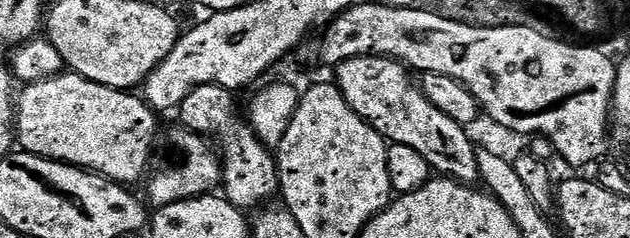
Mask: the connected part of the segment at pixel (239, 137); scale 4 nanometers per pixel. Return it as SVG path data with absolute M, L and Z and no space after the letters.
M222 86L195 88L179 107L180 125L184 129L192 130L194 134L208 136L213 140L221 138L219 157L223 196L242 212L250 212L249 210L253 209L256 211L265 204L260 202L265 202L272 194L274 197L278 193L277 160L270 147L264 146L257 139L252 126L243 121L242 115L241 118L237 115L237 102L233 98L236 98L234 91L225 90Z

